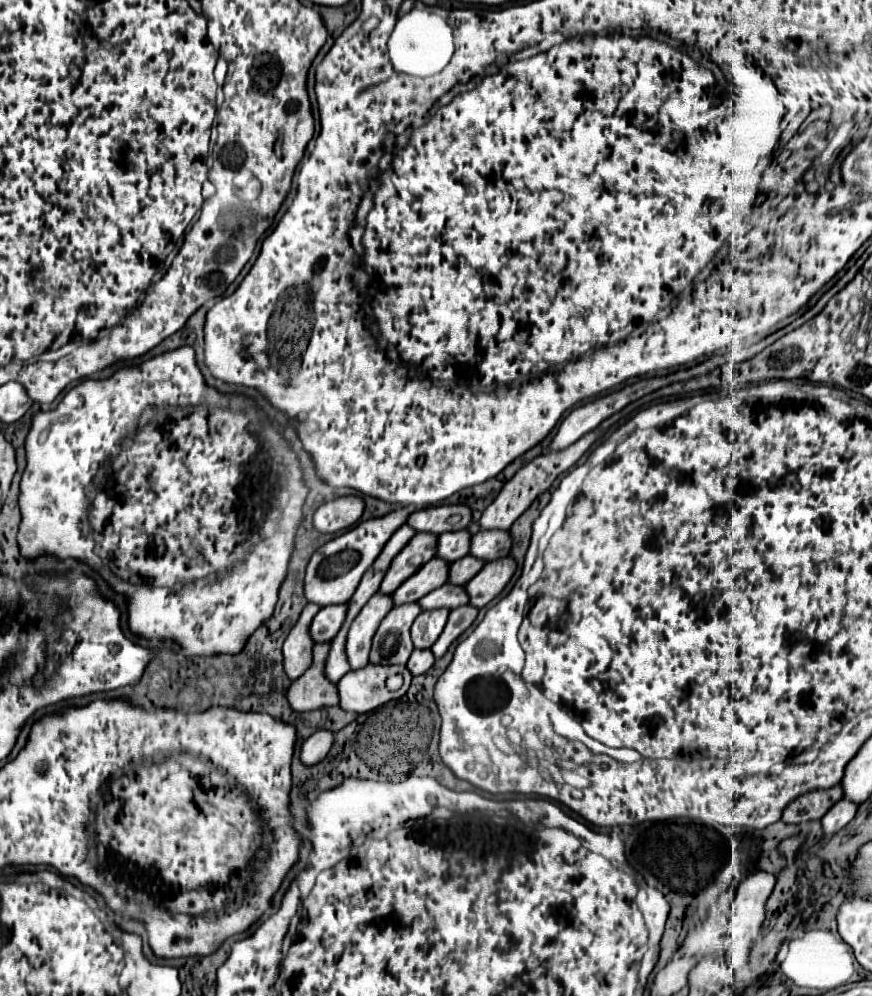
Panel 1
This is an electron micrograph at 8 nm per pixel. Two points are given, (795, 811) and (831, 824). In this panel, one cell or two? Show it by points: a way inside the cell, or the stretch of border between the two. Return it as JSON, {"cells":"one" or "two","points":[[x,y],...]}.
{"cells":"two","points":[[821,820],[826,815],[826,812],[844,797]]}

